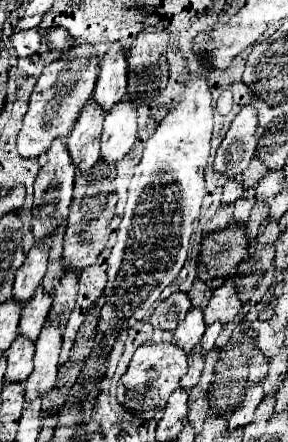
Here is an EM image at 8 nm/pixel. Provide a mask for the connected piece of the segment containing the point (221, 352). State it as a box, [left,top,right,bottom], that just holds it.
[189,320,269,426]

